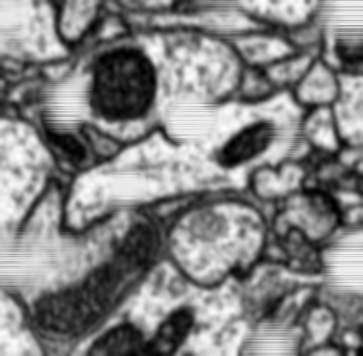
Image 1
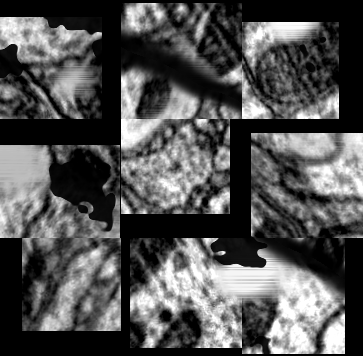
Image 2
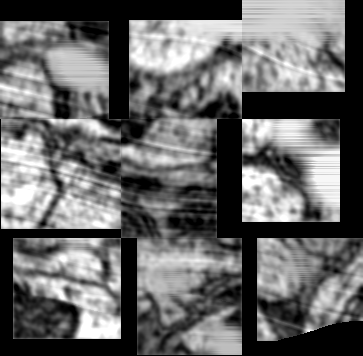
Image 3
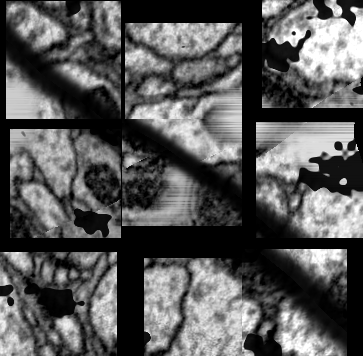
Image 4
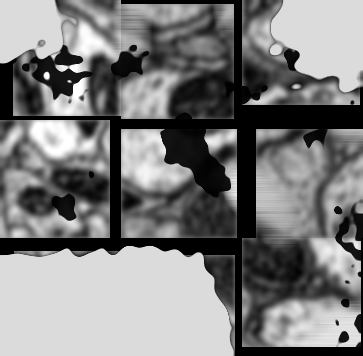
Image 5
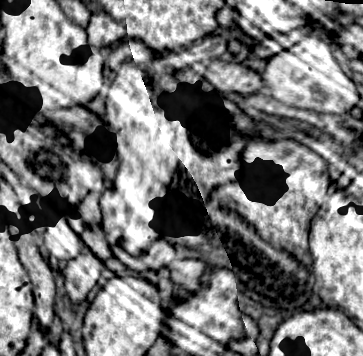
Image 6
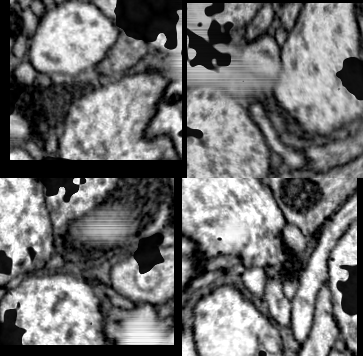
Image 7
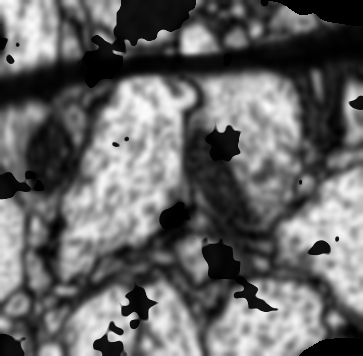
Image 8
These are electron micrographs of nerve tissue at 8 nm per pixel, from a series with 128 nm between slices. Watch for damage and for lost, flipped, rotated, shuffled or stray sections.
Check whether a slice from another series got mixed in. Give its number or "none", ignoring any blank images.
none

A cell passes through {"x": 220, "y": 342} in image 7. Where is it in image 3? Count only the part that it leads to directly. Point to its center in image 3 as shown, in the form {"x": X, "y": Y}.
{"x": 272, "y": 278}

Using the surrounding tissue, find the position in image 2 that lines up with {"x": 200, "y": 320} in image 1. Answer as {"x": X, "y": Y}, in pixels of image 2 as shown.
{"x": 221, "y": 298}

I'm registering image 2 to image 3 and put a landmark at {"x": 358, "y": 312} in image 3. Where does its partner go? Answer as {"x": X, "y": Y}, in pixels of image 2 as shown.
{"x": 104, "y": 291}

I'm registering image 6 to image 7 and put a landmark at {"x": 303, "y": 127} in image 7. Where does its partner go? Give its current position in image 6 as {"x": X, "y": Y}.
{"x": 69, "y": 93}

